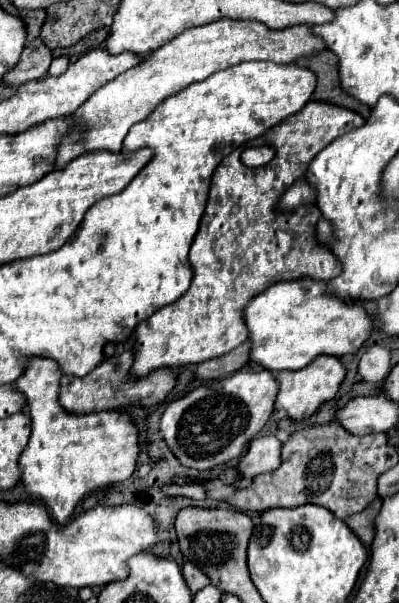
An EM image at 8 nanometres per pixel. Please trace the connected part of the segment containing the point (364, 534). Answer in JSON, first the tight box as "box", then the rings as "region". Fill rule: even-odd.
{"box":[344,499,380,545],"region":[[[380,499],[370,503],[370,507],[366,507],[364,511],[344,519],[344,523],[358,535],[358,539],[364,545],[370,545],[374,539],[374,517],[378,515],[378,511],[380,511]]]}

